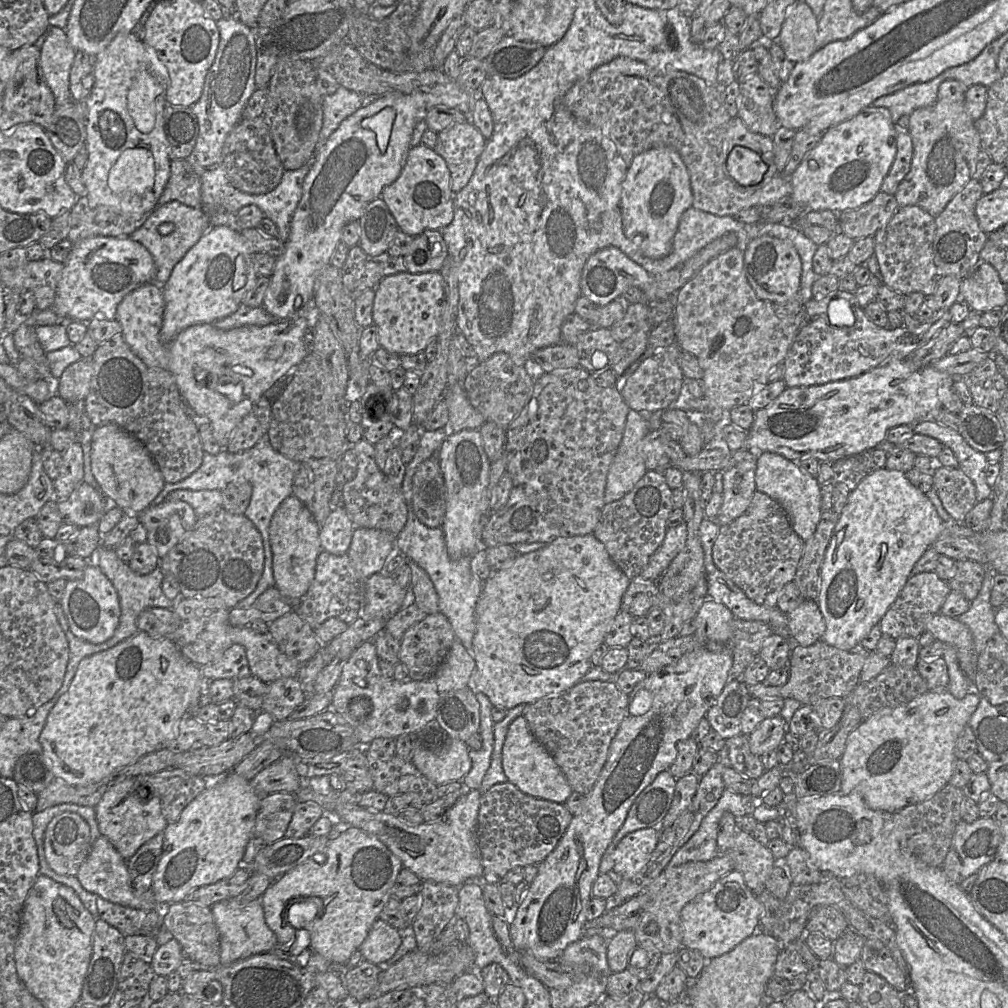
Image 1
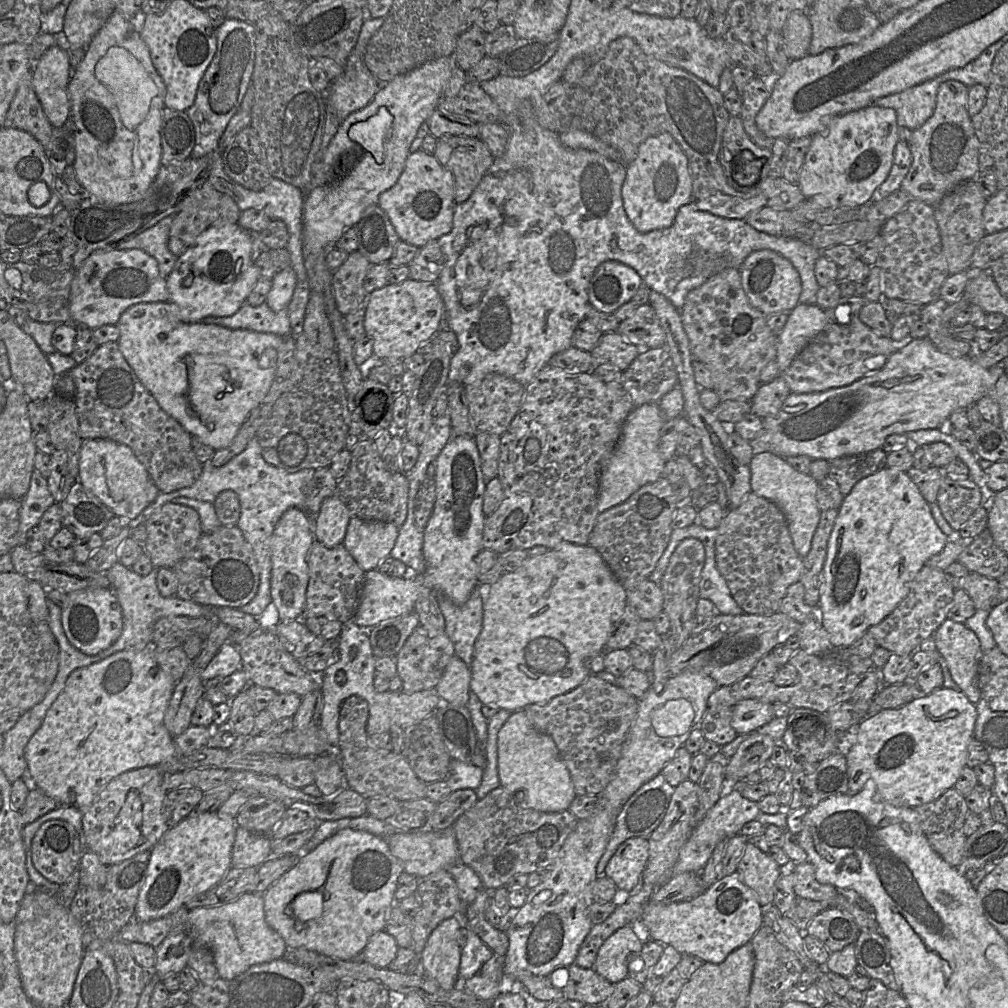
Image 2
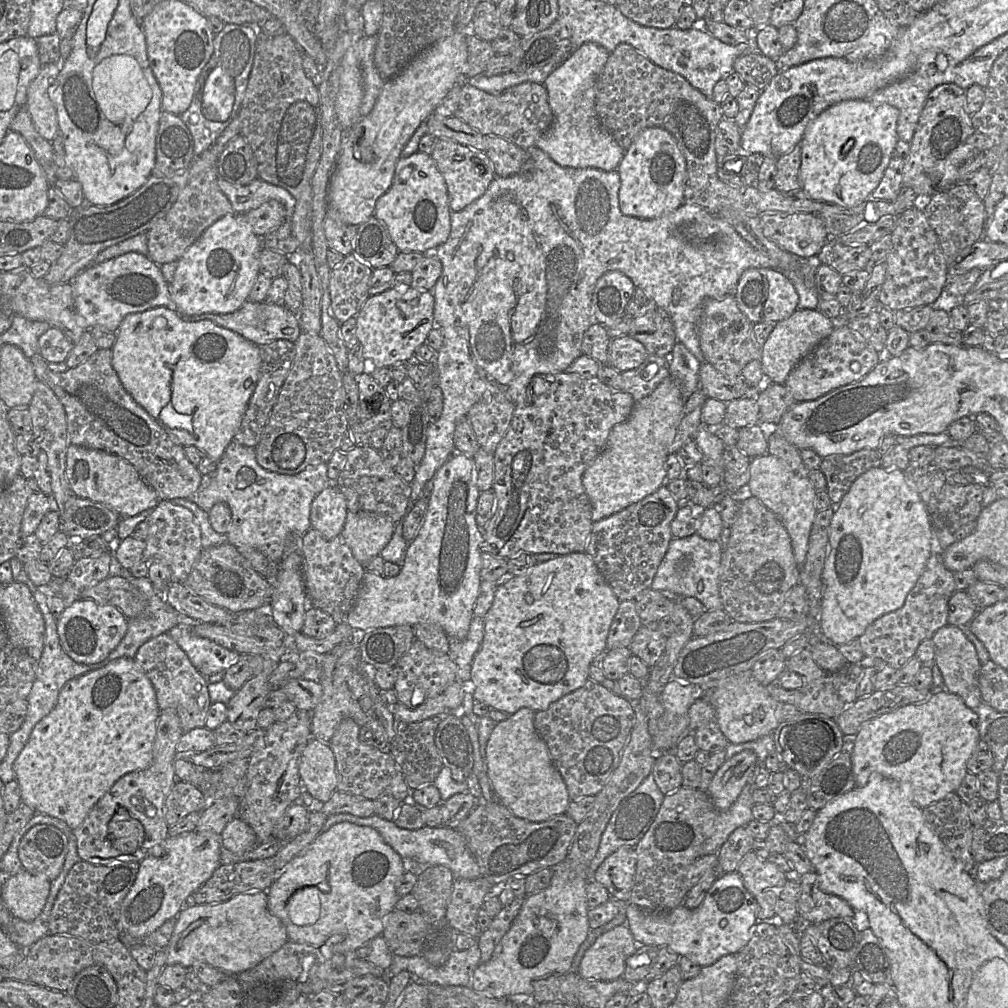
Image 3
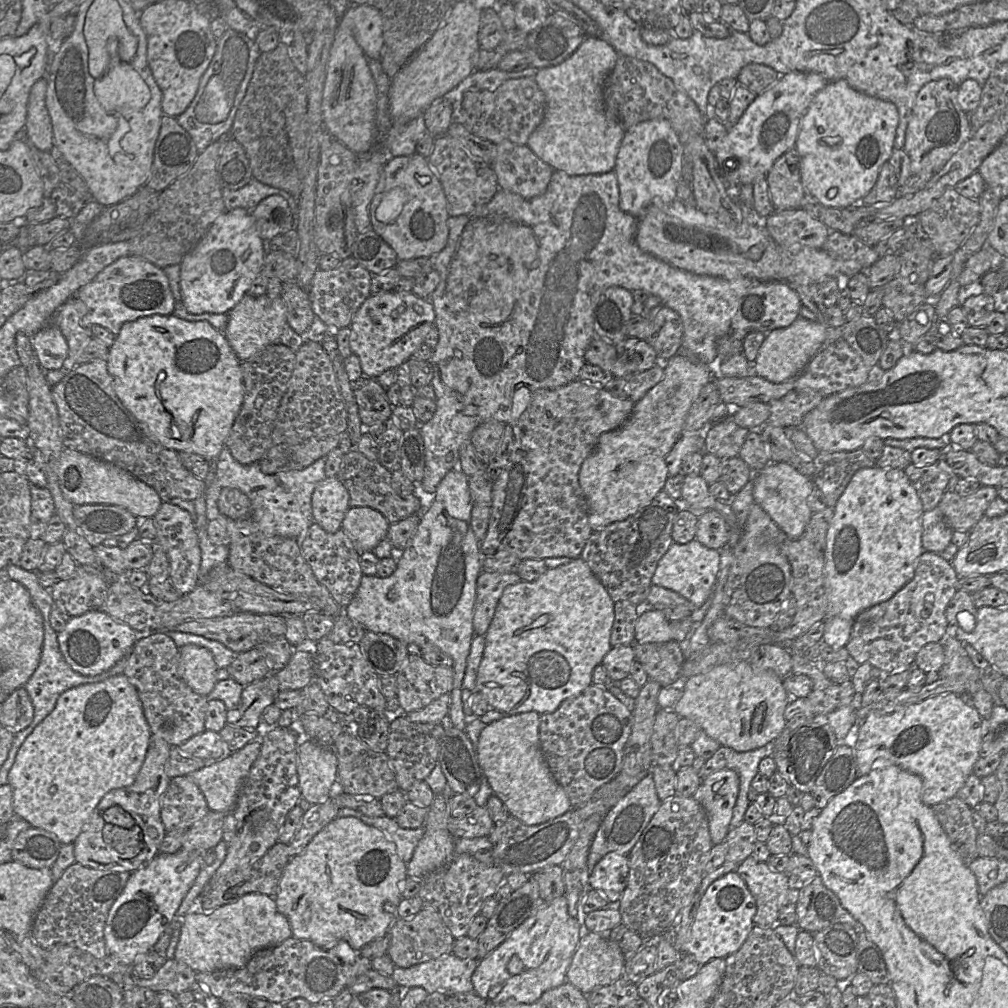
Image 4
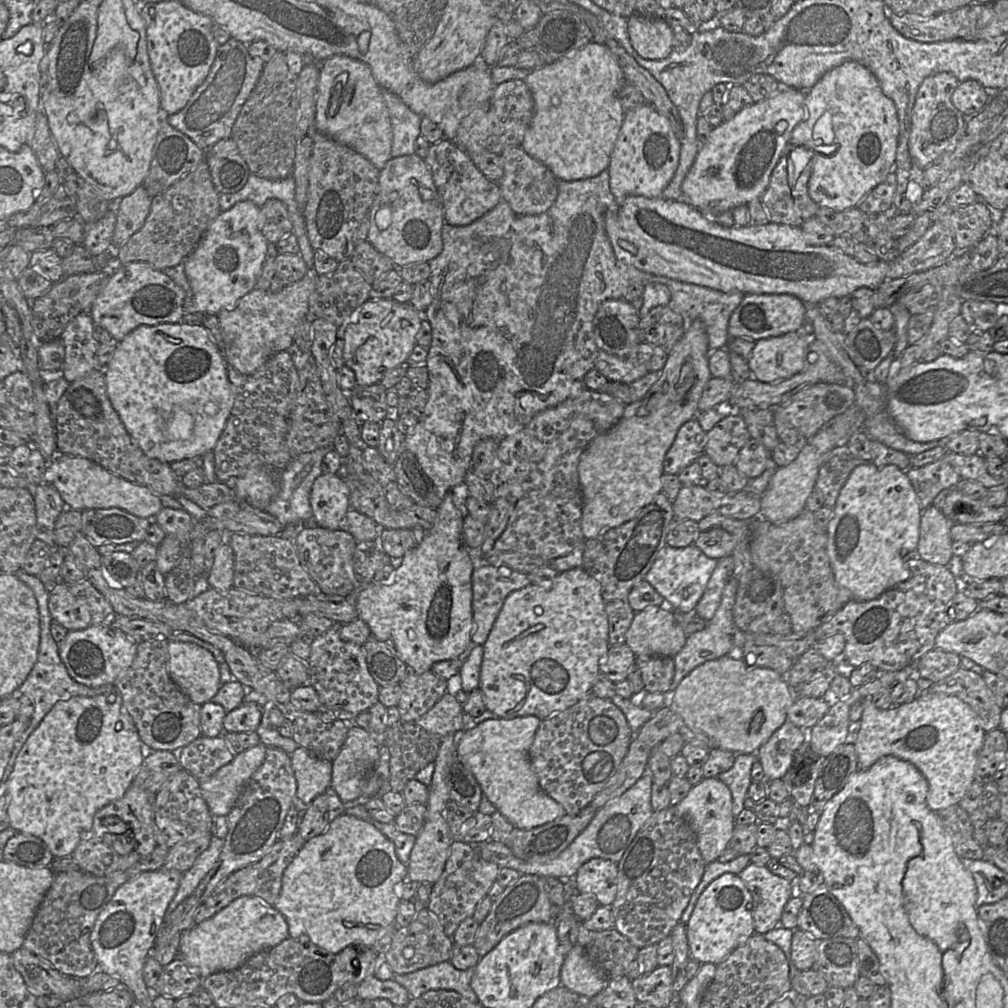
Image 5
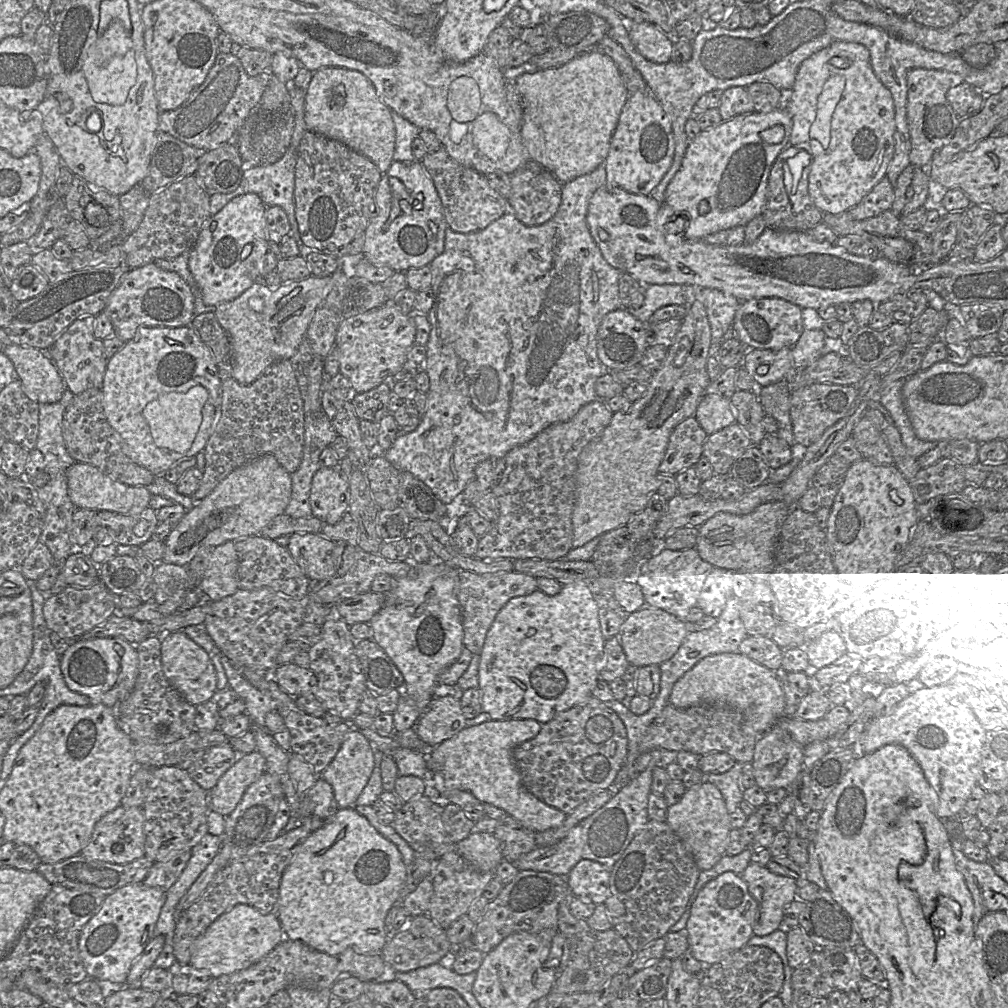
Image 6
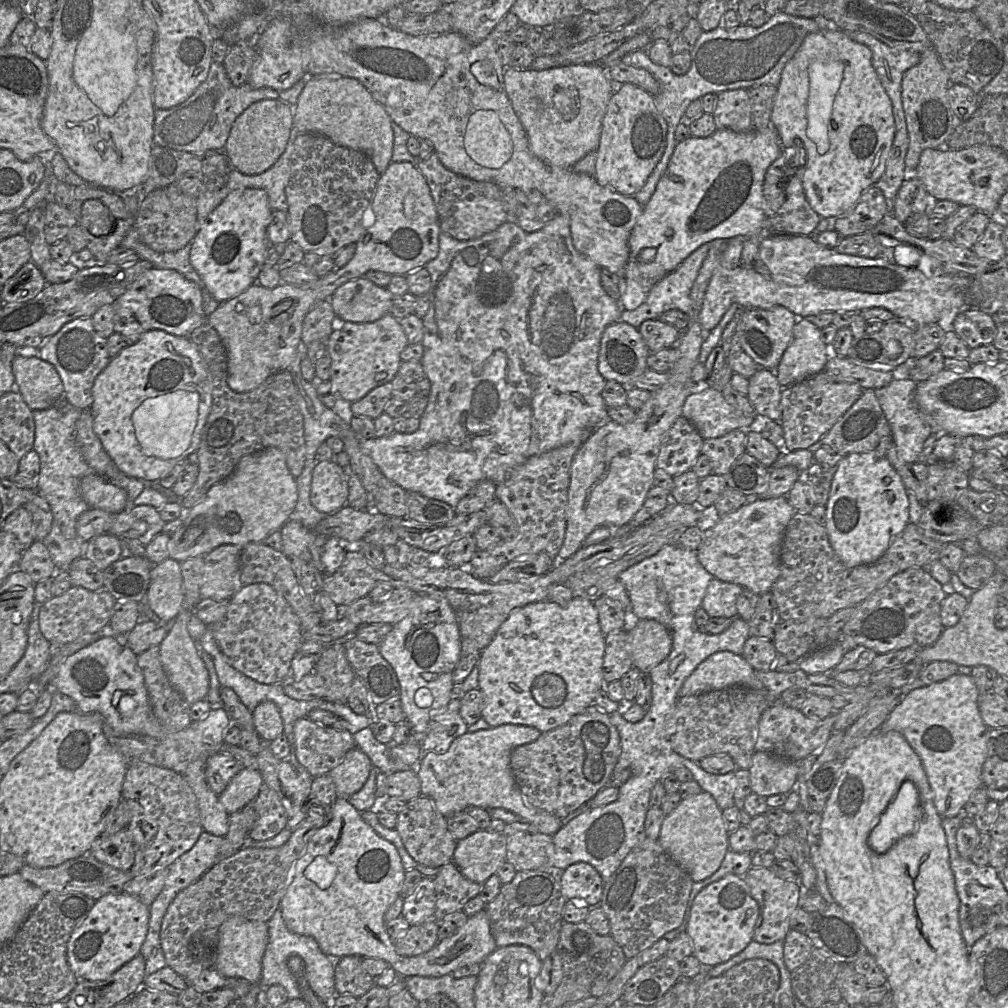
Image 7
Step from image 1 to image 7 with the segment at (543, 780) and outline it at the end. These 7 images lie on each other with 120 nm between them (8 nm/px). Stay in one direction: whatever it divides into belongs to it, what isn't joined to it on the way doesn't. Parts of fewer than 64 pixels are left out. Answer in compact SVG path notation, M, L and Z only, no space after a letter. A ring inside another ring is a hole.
M503 724L466 732L456 738L445 753L424 752L415 771L421 781L421 795L429 797L445 817L469 806L484 809L503 808L534 825L541 833L553 836L563 826L562 820L538 810L524 801L510 767L514 748L535 741L541 732L531 726Z

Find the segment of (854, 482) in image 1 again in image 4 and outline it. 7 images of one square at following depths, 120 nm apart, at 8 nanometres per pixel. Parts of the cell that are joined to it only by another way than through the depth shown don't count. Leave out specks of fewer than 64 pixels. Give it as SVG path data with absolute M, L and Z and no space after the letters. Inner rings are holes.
M862 449L819 452L813 460L813 483L825 496L828 507L834 508L856 471L876 466Z

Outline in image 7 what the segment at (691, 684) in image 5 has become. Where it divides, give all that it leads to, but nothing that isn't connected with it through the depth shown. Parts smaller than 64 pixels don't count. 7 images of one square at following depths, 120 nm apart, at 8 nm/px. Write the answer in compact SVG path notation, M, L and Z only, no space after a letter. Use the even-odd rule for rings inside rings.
M720 651L710 655L696 667L682 684L678 696L691 696L731 686L763 688L762 682L755 675L755 669L742 655Z

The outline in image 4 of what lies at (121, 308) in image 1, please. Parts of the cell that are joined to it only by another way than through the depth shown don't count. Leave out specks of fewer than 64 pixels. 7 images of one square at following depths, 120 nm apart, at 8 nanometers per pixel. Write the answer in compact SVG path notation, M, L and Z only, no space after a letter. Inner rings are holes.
M174 314L171 315L151 315L140 317L134 321L125 322L119 334L115 337L114 343L109 348L108 358L107 358L107 370L112 379L112 387L115 394L121 401L121 403L136 417L137 420L146 424L151 435L159 441L159 443L171 450L177 452L189 452L202 456L205 461L209 463L209 470L206 478L203 480L205 483L204 492L196 498L194 503L194 508L196 511L195 517L195 530L198 536L198 529L202 527L207 527L208 519L205 516L206 511L206 501L205 492L210 486L216 475L216 465L219 453L225 446L225 441L231 431L233 422L241 408L243 398L244 398L244 385L243 385L243 375L241 371L241 362L233 352L230 347L224 333L215 329L207 321L187 321L176 317Z

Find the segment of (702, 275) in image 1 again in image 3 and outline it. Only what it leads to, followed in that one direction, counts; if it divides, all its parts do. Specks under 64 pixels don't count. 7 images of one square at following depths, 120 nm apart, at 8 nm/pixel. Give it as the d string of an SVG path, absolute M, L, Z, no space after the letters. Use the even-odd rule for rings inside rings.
M735 296L711 299L704 304L699 322L700 347L705 362L713 365L728 379L742 376L743 368L752 360L760 360L761 349L756 343L753 323L739 309Z

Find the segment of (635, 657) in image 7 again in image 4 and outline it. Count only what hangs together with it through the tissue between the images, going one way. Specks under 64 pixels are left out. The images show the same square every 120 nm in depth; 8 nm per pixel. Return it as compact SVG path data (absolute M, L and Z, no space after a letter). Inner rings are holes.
M651 607L640 610L635 625L635 641L640 644L663 643L673 640L670 621L663 611Z

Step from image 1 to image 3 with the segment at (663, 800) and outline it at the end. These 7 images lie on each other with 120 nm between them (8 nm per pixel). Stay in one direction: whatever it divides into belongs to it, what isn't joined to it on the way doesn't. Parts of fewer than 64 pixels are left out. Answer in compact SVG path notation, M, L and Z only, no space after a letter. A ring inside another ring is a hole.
M650 774L634 792L622 800L608 822L602 834L599 848L591 861L591 877L609 855L622 846L635 847L638 844L657 816L664 798L665 795L658 788L654 777Z

